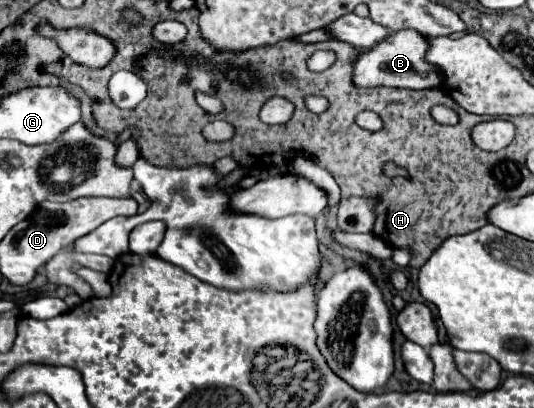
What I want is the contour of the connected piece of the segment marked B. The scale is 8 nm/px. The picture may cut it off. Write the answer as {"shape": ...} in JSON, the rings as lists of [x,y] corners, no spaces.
{"shape":[[[405,29],[405,31],[393,31],[377,45],[363,49],[353,65],[353,85],[355,87],[403,87],[403,89],[433,89],[443,83],[443,75],[437,67],[425,63],[425,49],[427,41],[421,33]]]}

